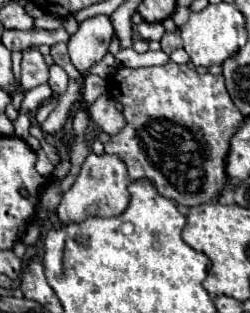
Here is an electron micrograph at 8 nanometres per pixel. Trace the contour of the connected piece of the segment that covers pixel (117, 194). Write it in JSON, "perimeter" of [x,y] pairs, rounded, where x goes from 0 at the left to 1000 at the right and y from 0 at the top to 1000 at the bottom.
{"perimeter":[[[356,492],[348,511],[324,530],[324,550],[300,575],[300,588],[284,594],[276,613],[252,620],[236,658],[228,658],[228,703],[244,722],[276,722],[276,716],[316,716],[364,690],[396,690],[396,696],[452,696],[492,684],[492,671],[516,652],[516,613],[508,613],[508,588],[516,588],[516,562],[508,562],[508,537],[500,524],[468,505],[468,498],[388,498],[388,492]]]}

